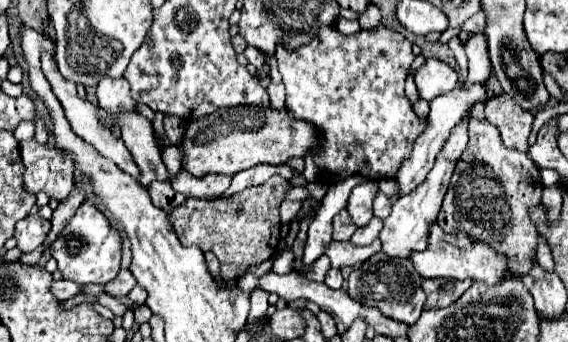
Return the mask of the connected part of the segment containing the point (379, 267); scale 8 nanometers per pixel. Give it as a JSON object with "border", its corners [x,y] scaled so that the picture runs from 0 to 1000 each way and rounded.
{"border":[[[664,737],[657,754],[639,766],[636,778],[621,784],[621,795],[614,801],[611,854],[618,860],[621,877],[629,877],[643,895],[664,901],[674,924],[724,953],[738,936],[738,918],[748,901],[748,854],[741,848],[741,825],[745,819],[731,795],[724,760],[717,760],[717,754],[699,760],[699,754],[685,754],[674,737]]]}

